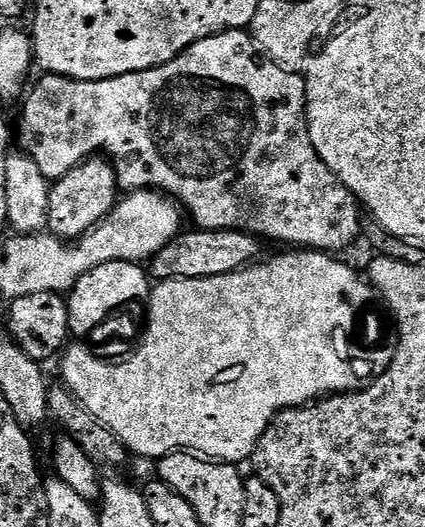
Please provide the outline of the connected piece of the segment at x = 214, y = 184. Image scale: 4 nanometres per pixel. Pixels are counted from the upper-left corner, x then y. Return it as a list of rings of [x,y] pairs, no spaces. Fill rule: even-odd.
[[[247,29],[221,30],[219,34],[206,40],[198,40],[190,48],[183,50],[177,58],[170,60],[164,66],[155,66],[142,72],[130,72],[126,76],[114,76],[110,80],[74,80],[66,76],[45,73],[44,79],[36,87],[27,91],[23,99],[24,111],[20,114],[20,130],[18,126],[18,146],[21,151],[38,164],[42,176],[55,180],[66,176],[81,162],[93,157],[97,152],[103,152],[116,169],[116,185],[121,191],[158,190],[168,197],[176,199],[201,230],[243,230],[257,239],[273,238],[276,242],[292,242],[293,247],[325,252],[340,252],[347,246],[352,246],[362,234],[362,207],[352,193],[326,168],[322,156],[314,148],[308,131],[308,113],[306,112],[305,75],[287,66],[279,66],[271,62],[257,50]]]

